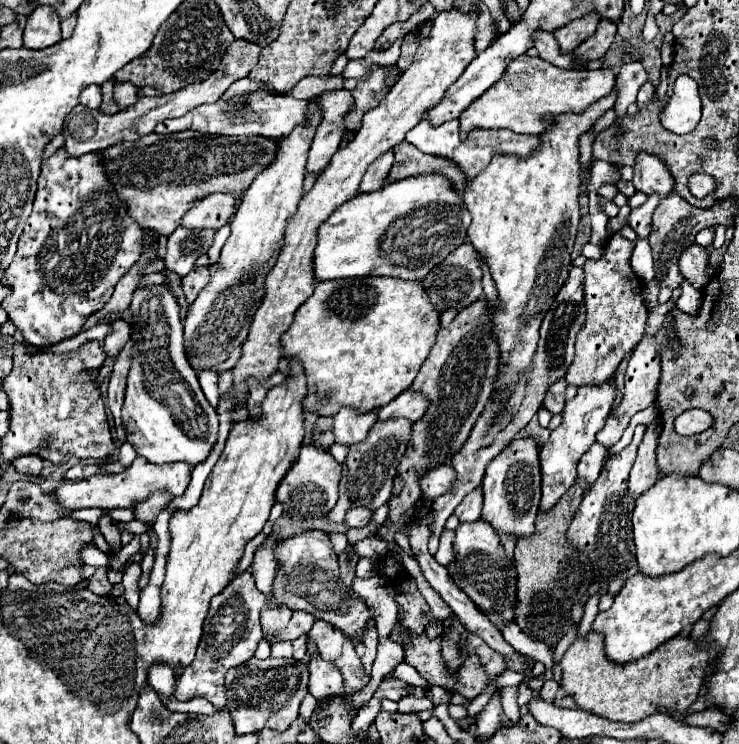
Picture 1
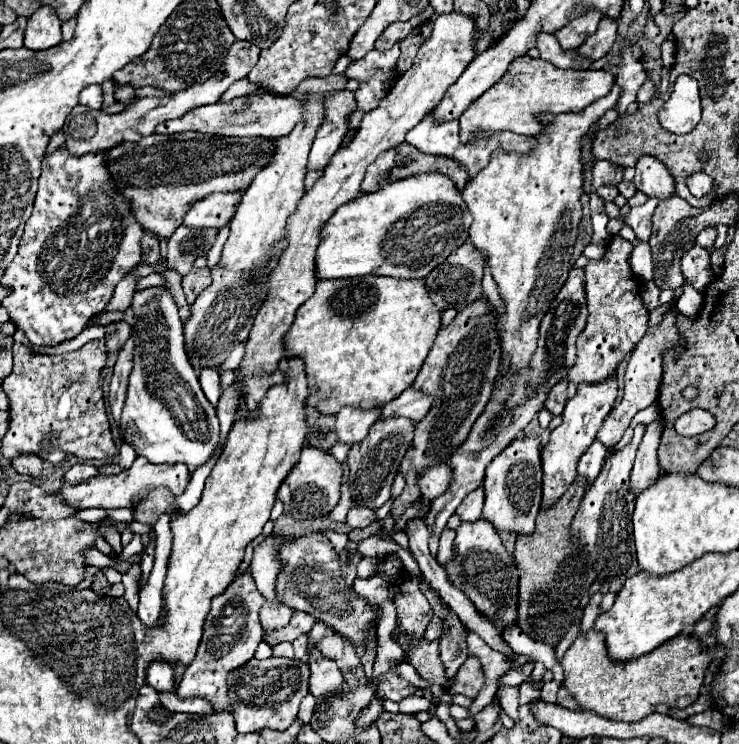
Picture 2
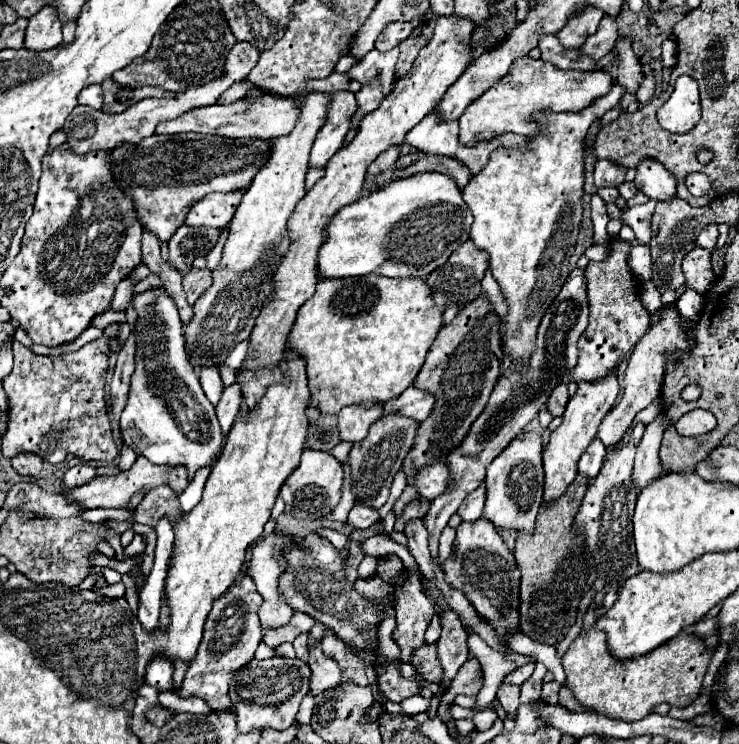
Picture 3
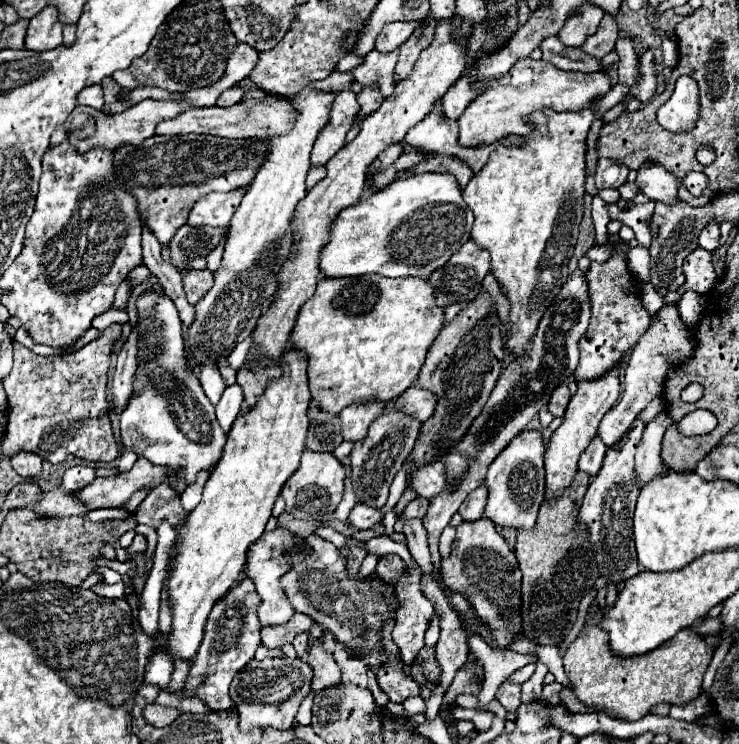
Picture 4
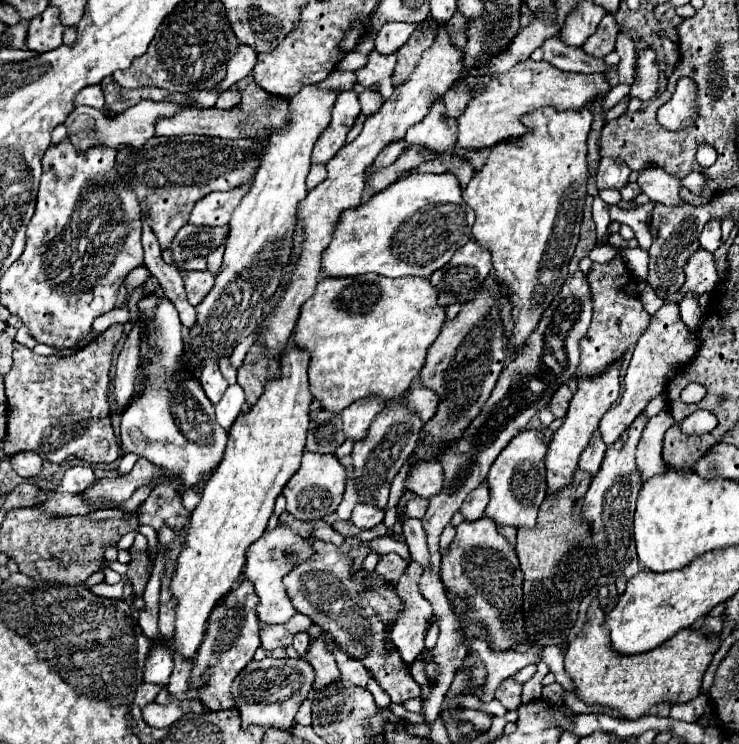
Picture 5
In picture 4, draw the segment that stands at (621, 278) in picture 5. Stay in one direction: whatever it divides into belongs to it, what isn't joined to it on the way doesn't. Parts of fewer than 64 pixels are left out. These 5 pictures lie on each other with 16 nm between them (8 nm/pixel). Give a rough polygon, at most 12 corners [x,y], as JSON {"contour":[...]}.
{"contour":[[614,246],[586,274],[592,320],[576,380],[624,358],[650,324],[634,276]]}

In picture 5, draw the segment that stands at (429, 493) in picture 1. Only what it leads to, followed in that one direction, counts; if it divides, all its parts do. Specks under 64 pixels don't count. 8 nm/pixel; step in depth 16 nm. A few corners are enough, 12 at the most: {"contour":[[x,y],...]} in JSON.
{"contour":[[438,460],[416,464],[404,490],[424,498],[440,492],[442,468]]}

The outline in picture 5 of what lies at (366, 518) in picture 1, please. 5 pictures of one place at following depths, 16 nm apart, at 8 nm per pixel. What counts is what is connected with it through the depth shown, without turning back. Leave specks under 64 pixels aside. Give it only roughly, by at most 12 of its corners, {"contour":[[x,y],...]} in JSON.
{"contour":[[358,504],[352,524],[374,528],[382,524],[384,510],[370,504]]}

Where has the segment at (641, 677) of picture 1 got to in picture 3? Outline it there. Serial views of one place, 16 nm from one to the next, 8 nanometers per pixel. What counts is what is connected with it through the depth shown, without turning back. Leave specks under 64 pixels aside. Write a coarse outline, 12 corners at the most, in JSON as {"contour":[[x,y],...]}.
{"contour":[[592,626],[570,644],[582,706],[634,722],[696,700],[710,660],[694,632],[616,660]]}

